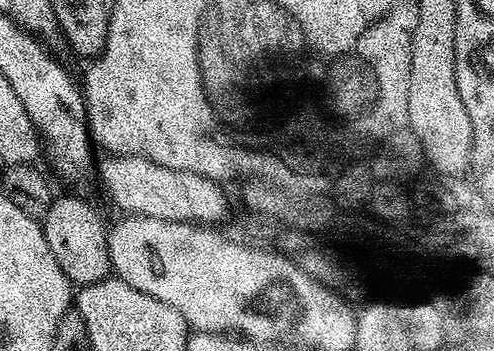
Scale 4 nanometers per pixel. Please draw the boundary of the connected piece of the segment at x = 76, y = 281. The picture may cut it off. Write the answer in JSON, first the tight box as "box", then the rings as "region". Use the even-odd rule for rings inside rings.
{"box":[42,196,112,286],"region":[[[57,196],[44,212],[42,224],[46,243],[50,243],[50,251],[54,259],[58,259],[58,267],[62,267],[66,279],[73,286],[93,285],[104,281],[112,273],[108,229],[99,211],[90,202],[80,197]]]}

